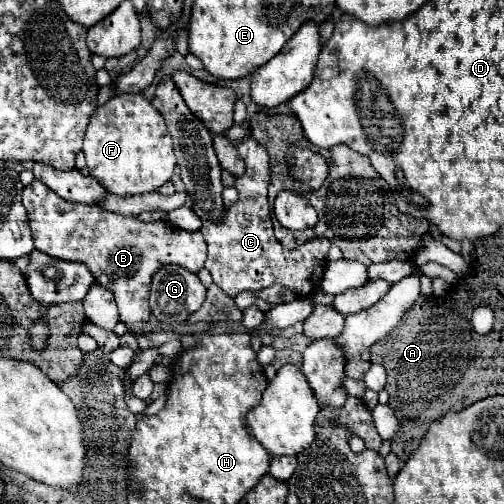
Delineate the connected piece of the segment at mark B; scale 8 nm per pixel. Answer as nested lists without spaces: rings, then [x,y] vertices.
[[[33,181],[29,187],[23,189],[23,205],[29,215],[29,227],[35,241],[35,249],[61,259],[61,261],[75,261],[87,265],[91,275],[95,277],[95,283],[103,285],[105,289],[111,289],[115,295],[115,303],[119,307],[119,321],[127,325],[129,331],[135,331],[143,327],[151,319],[149,309],[149,287],[153,275],[163,265],[181,265],[189,269],[191,273],[199,273],[203,269],[203,261],[207,257],[207,243],[203,241],[203,235],[189,233],[183,229],[175,229],[167,221],[157,223],[145,223],[137,217],[125,217],[119,213],[103,211],[99,205],[85,205],[85,203],[71,203],[61,199],[57,193],[51,193],[51,189],[43,187],[41,181]]]

